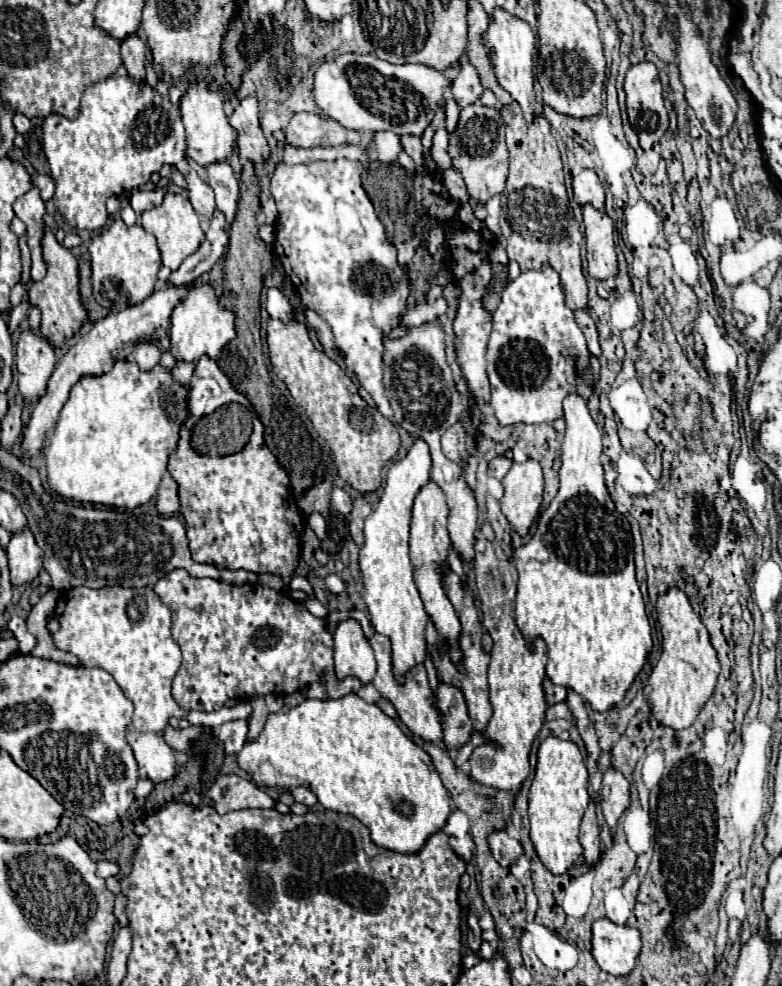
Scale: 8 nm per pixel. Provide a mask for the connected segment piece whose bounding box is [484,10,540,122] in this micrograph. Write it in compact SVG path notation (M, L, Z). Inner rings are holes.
M494 12L494 20L490 22L486 34L484 34L484 44L494 50L490 62L494 66L496 78L504 90L512 94L512 98L520 104L524 118L532 122L536 116L540 116L540 104L534 94L534 56L536 56L536 34L532 28L522 22L516 16L510 16L508 12Z

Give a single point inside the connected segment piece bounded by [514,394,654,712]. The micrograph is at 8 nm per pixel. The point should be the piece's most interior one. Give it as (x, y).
(577, 589)

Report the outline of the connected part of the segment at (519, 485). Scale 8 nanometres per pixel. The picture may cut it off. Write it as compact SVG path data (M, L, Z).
M526 460L522 464L514 462L508 474L504 476L502 484L504 484L504 498L500 502L502 512L512 524L512 528L520 536L526 536L542 504L544 490L542 468L536 460Z

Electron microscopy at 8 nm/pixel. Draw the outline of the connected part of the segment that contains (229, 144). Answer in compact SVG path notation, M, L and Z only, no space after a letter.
M194 82L190 90L182 96L180 102L180 112L182 112L182 122L186 128L186 154L196 160L202 168L208 168L214 162L228 160L234 152L236 146L236 130L230 126L224 108L222 108L222 98L214 92L208 90L208 86L202 82Z

